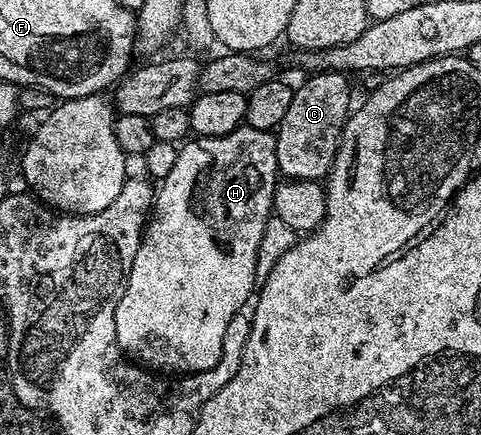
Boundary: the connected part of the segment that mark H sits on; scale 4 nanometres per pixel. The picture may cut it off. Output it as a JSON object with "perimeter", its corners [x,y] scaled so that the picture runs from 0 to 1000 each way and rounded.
{"perimeter":[[[505,285],[493,299],[484,299],[482,306],[468,308],[455,317],[405,315],[401,322],[389,324],[372,343],[366,359],[366,377],[358,377],[358,395],[349,395],[349,405],[335,411],[333,425],[326,430],[320,471],[312,485],[304,524],[295,533],[295,556],[287,563],[287,577],[274,598],[274,616],[268,630],[262,632],[262,660],[254,667],[254,678],[241,708],[241,784],[245,784],[245,798],[268,816],[272,825],[285,828],[322,853],[351,855],[362,864],[424,855],[449,839],[449,828],[457,828],[462,816],[466,763],[474,754],[474,743],[482,738],[482,726],[505,720],[509,703],[503,701],[518,685],[522,692],[524,678],[532,667],[528,628],[536,621],[536,602],[541,605],[536,570],[545,559],[553,515],[565,499],[565,462],[578,407],[574,322],[570,320],[570,308],[557,299],[534,299]]]}

